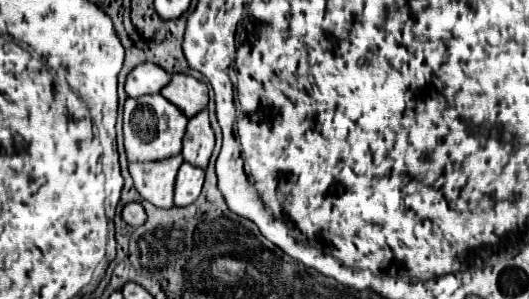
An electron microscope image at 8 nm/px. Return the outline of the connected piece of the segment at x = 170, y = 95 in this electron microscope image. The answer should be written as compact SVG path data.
M174 73L170 83L160 93L170 103L174 103L186 117L200 113L208 105L208 87L192 75Z

